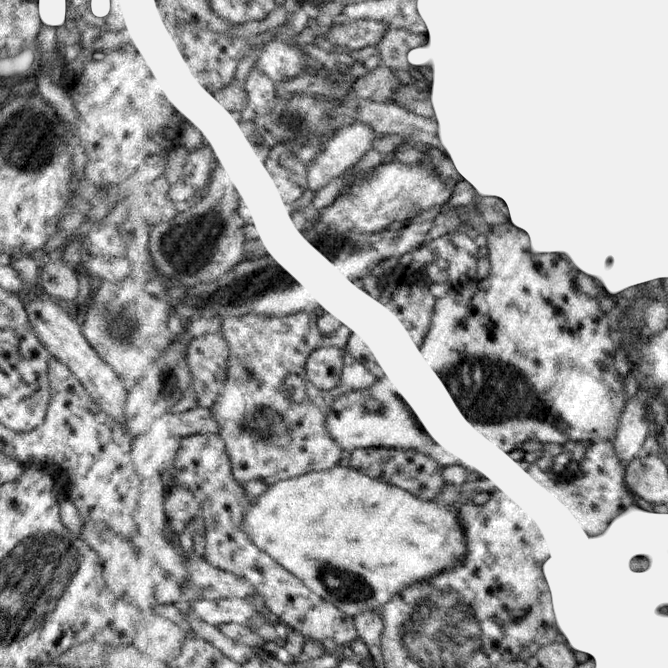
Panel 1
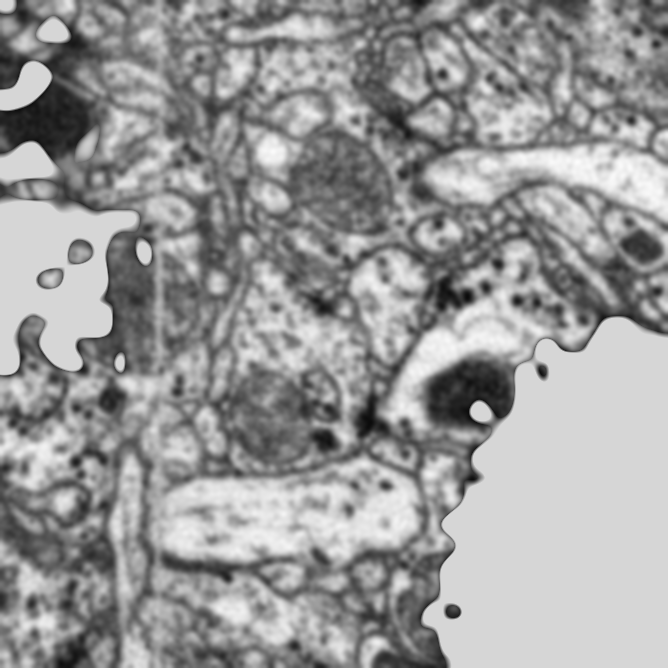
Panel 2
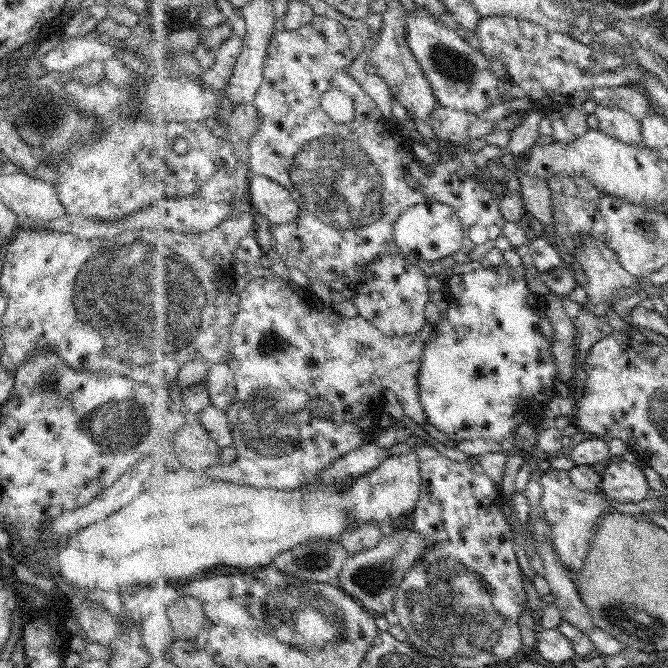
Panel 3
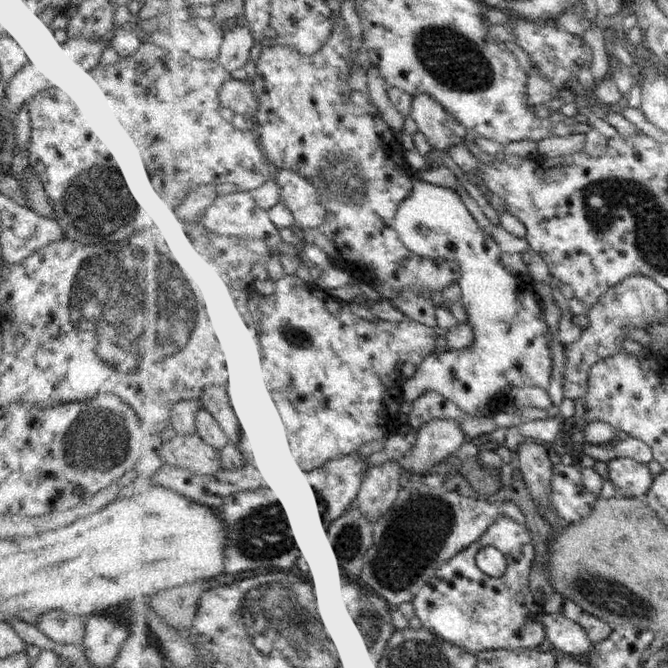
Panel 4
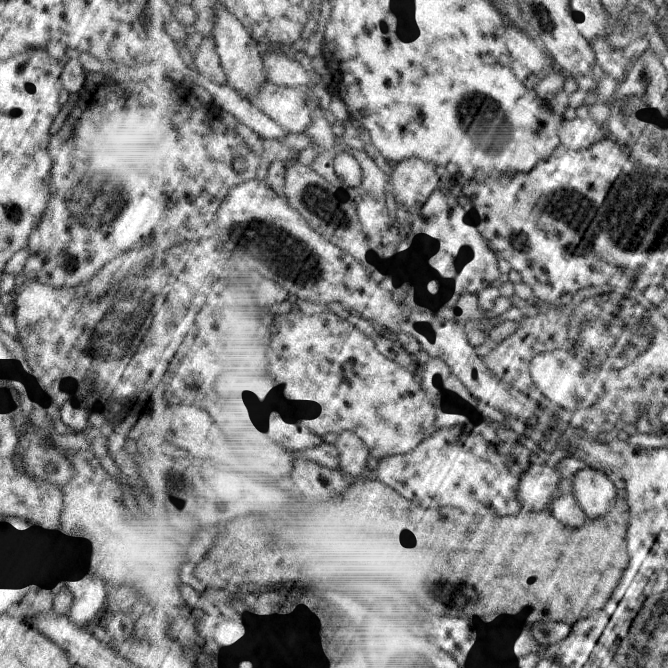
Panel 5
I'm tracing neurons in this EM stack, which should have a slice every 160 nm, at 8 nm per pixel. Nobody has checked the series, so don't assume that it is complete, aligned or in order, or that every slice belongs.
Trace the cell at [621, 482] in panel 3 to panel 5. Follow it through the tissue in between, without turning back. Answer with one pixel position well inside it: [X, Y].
[597, 493]

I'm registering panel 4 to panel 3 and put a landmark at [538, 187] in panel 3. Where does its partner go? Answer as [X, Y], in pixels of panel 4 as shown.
[551, 180]

